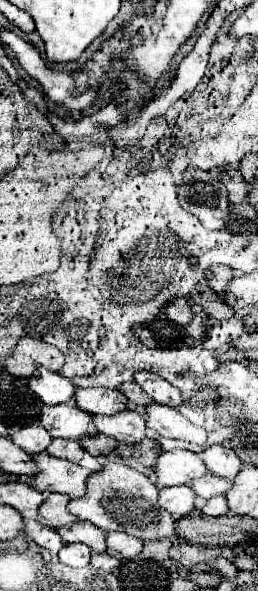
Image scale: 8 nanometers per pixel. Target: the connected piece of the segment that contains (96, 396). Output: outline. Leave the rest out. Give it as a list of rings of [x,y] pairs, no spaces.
[[[76,388],[74,402],[80,410],[92,414],[118,414],[126,406],[126,398],[118,390],[110,388]]]

